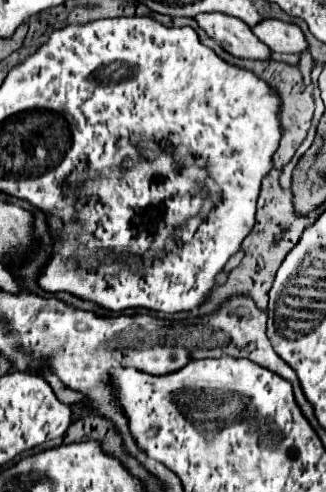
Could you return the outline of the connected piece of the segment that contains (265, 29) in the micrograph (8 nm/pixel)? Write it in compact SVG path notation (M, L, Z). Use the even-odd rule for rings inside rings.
M262 20L252 30L272 52L302 54L304 50L308 50L304 32L296 24L288 24L282 20Z

